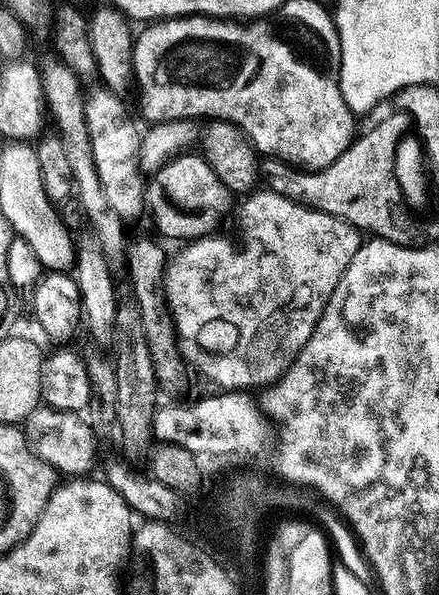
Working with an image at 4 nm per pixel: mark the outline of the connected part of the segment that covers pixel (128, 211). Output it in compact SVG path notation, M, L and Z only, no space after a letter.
M98 87L94 94L86 97L86 122L92 139L92 155L108 203L124 219L138 217L144 213L146 185L141 166L138 165L142 133L126 110L127 102L105 87Z

